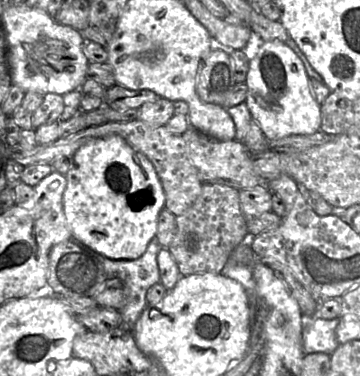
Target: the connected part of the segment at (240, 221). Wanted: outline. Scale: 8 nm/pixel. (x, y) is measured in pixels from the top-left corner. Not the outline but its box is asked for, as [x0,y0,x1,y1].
[167,183,250,275]

